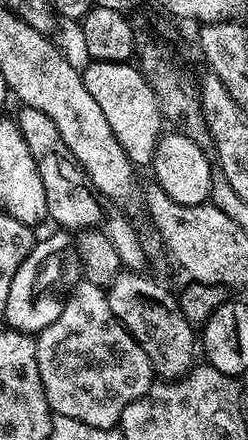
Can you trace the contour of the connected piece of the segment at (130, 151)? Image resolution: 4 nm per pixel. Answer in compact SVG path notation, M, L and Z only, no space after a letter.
M88 62L82 68L83 84L89 89L93 101L105 113L105 121L109 121L109 129L113 129L113 137L125 149L129 161L136 168L146 168L155 155L155 146L165 127L165 120L159 112L159 102L153 89L147 83L143 72L130 62L97 63Z

